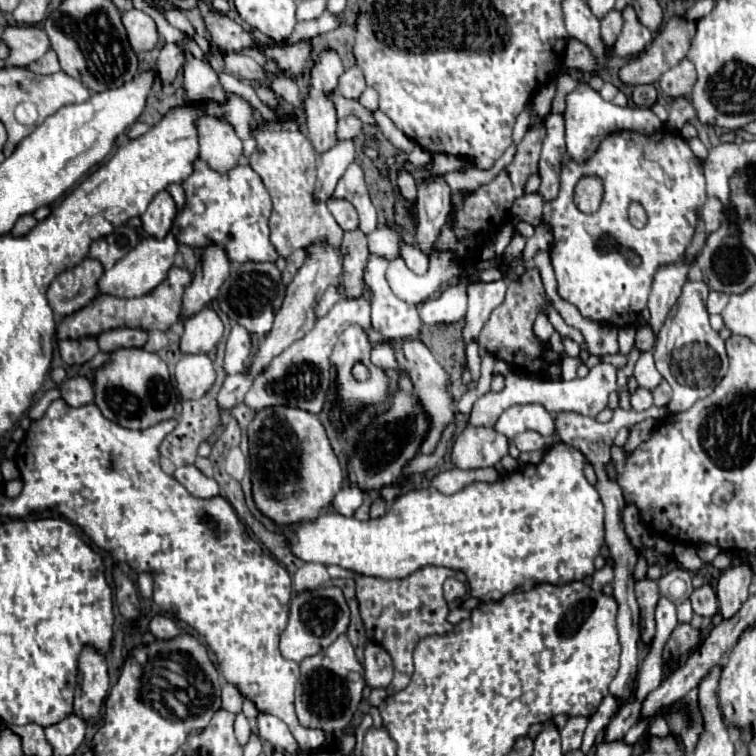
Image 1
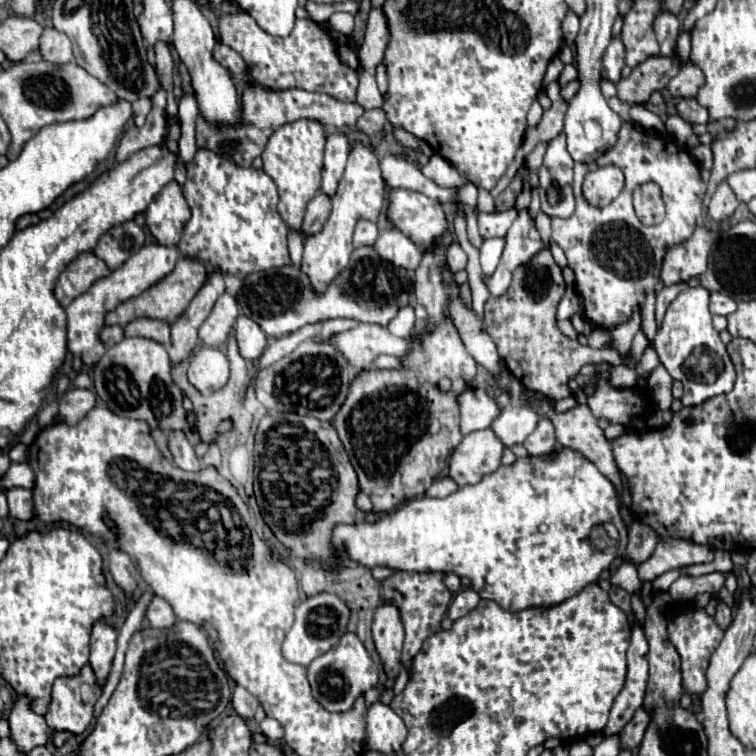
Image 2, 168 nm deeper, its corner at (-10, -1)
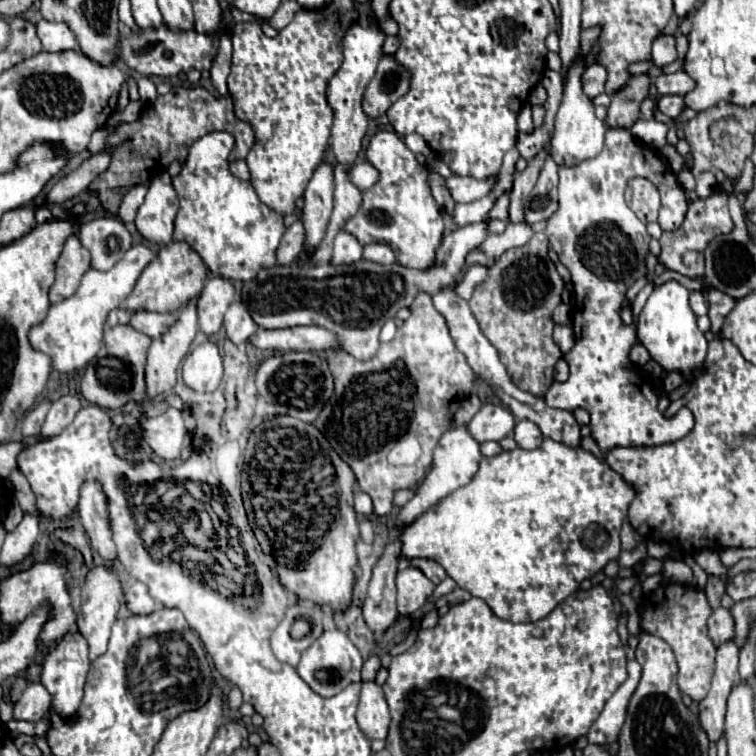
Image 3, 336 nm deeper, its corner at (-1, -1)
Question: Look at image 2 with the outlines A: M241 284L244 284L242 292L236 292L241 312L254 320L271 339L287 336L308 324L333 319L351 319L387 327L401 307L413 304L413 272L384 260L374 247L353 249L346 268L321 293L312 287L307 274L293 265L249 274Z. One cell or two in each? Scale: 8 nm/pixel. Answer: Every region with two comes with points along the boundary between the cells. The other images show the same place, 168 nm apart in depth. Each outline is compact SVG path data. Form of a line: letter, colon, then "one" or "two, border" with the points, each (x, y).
A: one

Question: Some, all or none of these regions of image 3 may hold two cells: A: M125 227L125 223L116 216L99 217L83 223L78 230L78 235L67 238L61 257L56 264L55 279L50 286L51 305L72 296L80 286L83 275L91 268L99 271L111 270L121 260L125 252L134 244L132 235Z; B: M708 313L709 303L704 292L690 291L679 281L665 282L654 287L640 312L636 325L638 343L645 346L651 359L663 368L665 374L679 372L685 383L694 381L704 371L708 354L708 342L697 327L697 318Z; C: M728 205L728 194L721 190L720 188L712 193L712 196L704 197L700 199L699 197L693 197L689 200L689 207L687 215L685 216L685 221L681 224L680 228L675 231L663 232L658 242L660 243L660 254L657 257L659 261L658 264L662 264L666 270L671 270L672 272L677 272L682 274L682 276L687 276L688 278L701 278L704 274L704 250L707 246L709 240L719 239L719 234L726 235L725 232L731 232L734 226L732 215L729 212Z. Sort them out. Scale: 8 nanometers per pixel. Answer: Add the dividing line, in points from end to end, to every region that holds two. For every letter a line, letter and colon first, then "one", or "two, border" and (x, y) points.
A: two, border (78, 235), (78, 240), (89, 253), (91, 267)
B: two, border (690, 291), (688, 304), (697, 316)
C: one

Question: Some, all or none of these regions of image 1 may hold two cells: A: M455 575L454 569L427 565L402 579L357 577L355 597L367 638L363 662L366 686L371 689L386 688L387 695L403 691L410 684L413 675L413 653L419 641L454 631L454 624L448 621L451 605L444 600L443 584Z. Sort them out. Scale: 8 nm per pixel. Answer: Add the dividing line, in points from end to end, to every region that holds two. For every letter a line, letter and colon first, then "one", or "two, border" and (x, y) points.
A: two, border (367, 640), (376, 642), (390, 658), (392, 677), (387, 688)

